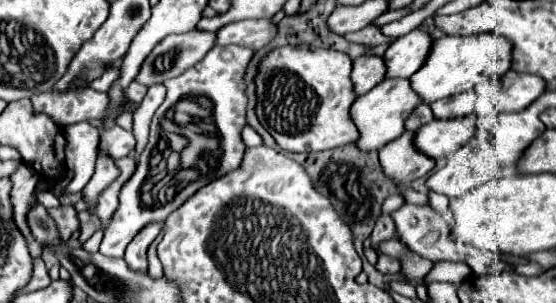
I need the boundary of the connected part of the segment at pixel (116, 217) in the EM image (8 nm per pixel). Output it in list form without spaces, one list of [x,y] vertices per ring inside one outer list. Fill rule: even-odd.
[[[215,46],[211,48],[211,52],[207,52],[207,56],[199,64],[163,82],[167,88],[165,102],[153,116],[149,142],[139,158],[137,170],[119,192],[119,208],[113,214],[109,228],[105,230],[105,238],[101,242],[99,252],[103,256],[123,258],[125,246],[143,226],[155,220],[165,220],[201,186],[231,172],[241,164],[245,150],[245,144],[241,142],[241,130],[245,126],[245,106],[247,106],[243,74],[253,54],[255,52],[251,48],[243,46]],[[175,114],[189,114],[189,120],[185,124],[181,122],[175,124]],[[165,128],[171,128],[171,134],[183,136],[187,140],[193,138],[191,134],[197,136],[201,148],[197,156],[197,166],[177,168],[173,172],[167,170],[165,150],[167,148],[171,150],[171,144],[169,136],[165,134]]]

